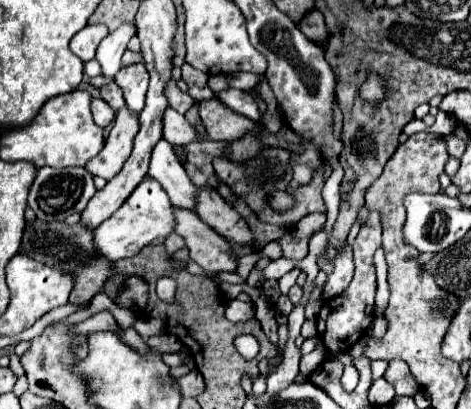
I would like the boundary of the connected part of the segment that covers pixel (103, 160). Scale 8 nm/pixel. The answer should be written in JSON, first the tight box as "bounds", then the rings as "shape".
{"bounds":[86,109,140,181],"shape":[[[120,109],[114,121],[114,127],[108,133],[104,151],[100,151],[100,155],[90,159],[86,163],[86,169],[92,175],[100,175],[110,181],[122,169],[124,161],[128,159],[138,129],[140,129],[138,115],[132,113],[130,109]]]}

